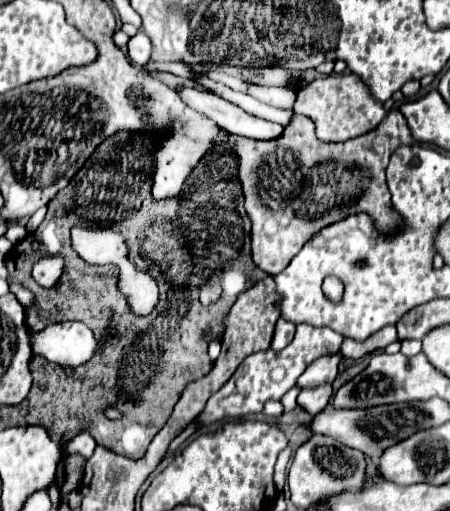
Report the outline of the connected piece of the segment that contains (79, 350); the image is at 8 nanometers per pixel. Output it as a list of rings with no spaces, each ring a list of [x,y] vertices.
[[[80,321],[50,323],[46,329],[30,333],[30,347],[34,355],[48,359],[60,367],[80,367],[88,363],[100,349],[94,331]]]

